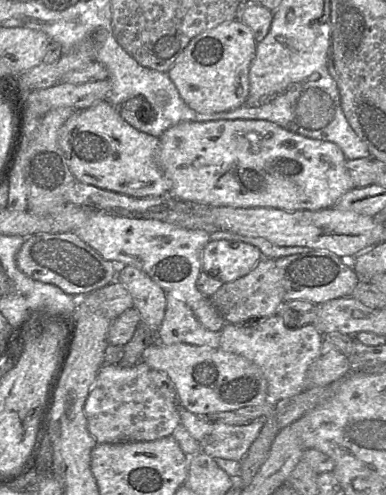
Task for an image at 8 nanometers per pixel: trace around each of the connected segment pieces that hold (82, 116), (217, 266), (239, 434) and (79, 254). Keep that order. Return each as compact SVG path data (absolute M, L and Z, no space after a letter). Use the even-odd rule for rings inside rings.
M108 101L76 110L59 131L59 145L77 181L137 198L169 195L170 182L157 161L159 138L133 128Z
M210 240L201 253L202 271L222 283L248 274L262 259L261 251L237 240Z
M255 419L238 426L214 429L211 434L206 435L207 446L202 443L202 452L212 458L240 462L258 436L263 424L263 419Z
M74 232L38 233L26 238L17 254L16 264L28 277L53 284L74 297L82 297L109 285L119 274L112 261L104 259Z

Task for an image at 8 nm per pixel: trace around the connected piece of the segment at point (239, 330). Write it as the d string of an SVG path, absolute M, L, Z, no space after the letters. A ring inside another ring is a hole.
M279 314L247 323L225 323L220 331L220 349L241 355L262 370L270 402L293 397L306 389L306 374L321 354L322 341L323 334L313 324L290 328L285 325Z

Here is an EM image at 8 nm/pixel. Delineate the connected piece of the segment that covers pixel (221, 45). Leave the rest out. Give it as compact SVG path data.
M239 19L224 22L194 37L167 72L181 98L202 114L230 111L241 106L249 94L249 69L256 54L257 42L252 30Z

